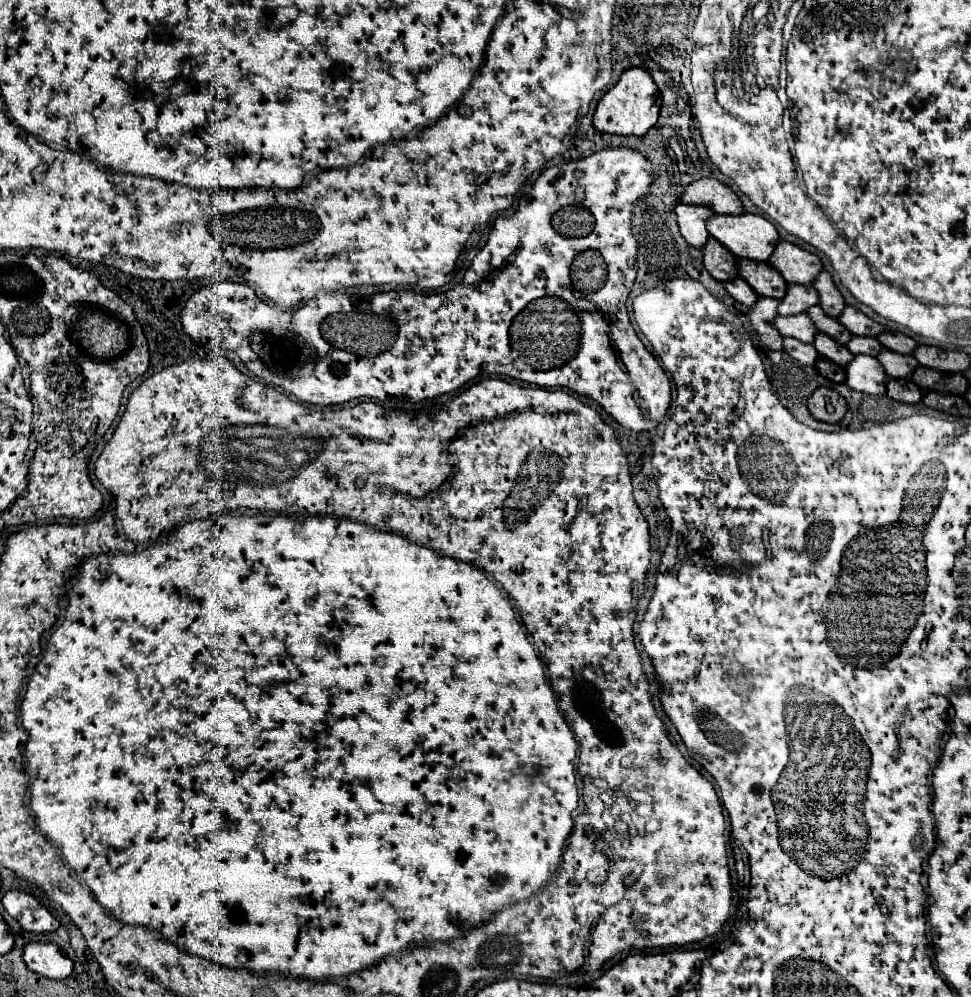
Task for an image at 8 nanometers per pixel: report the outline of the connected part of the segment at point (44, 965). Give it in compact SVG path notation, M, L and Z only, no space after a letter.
M31 942L23 950L23 960L31 972L49 980L65 980L73 970L71 958L67 958L55 944Z

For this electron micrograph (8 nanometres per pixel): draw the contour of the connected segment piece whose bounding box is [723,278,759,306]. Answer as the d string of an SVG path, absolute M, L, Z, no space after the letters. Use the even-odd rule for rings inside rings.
M735 278L735 280L727 280L727 282L723 282L723 286L725 286L725 290L737 300L737 302L741 302L741 304L745 304L745 306L753 306L753 302L757 302L757 294L753 292L753 288L743 280L743 278Z

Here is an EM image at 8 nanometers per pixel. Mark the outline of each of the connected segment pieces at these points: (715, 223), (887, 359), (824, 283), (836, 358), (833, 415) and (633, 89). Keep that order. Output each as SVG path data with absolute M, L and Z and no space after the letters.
M713 214L707 230L733 256L759 262L767 260L779 242L775 226L757 214Z
M881 348L881 352L877 354L877 360L881 362L881 366L889 378L905 378L919 366L919 362L913 356L897 354L897 352L891 352L885 348Z
M821 272L817 276L817 280L813 282L813 288L819 292L819 306L821 306L821 310L827 316L837 318L841 314L841 310L845 308L845 300L839 294L839 290L835 288L833 278L827 272Z
M817 332L817 334L815 334L813 346L815 346L815 350L819 350L819 354L821 354L823 358L829 358L831 362L835 362L835 364L839 364L839 366L845 366L845 364L849 364L849 362L853 360L853 354L851 354L845 346L833 342L833 340L831 340L829 336L825 336L823 332Z
M823 386L811 394L807 408L815 420L829 422L829 424L839 422L847 412L845 398L839 392L831 388L823 388Z
M629 68L621 74L619 82L599 100L593 126L597 132L621 134L621 136L643 136L659 118L659 98L653 78L643 68Z

